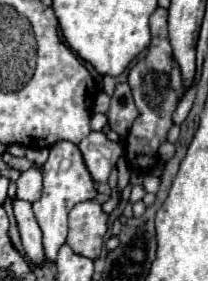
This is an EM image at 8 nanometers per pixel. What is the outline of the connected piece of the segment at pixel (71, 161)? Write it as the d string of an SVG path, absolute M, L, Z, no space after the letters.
M66 140L50 146L50 158L44 164L44 192L42 192L42 198L32 204L36 220L38 220L40 230L42 230L44 256L48 262L56 260L60 246L66 242L68 212L72 210L72 206L78 202L84 202L84 200L92 200L94 196L96 196L94 180L90 176L88 168L84 166L84 160L82 160L78 146L72 142L66 142Z

